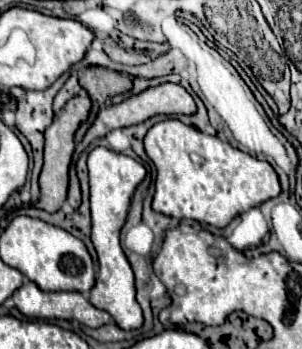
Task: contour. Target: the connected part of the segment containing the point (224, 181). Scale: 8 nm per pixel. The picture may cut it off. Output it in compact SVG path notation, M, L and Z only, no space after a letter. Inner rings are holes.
M164 119L152 125L144 137L144 149L158 171L152 209L168 217L226 227L236 215L278 197L282 191L278 175L268 161L252 159L228 141L184 125L180 119ZM190 153L198 155L200 163L188 159Z

